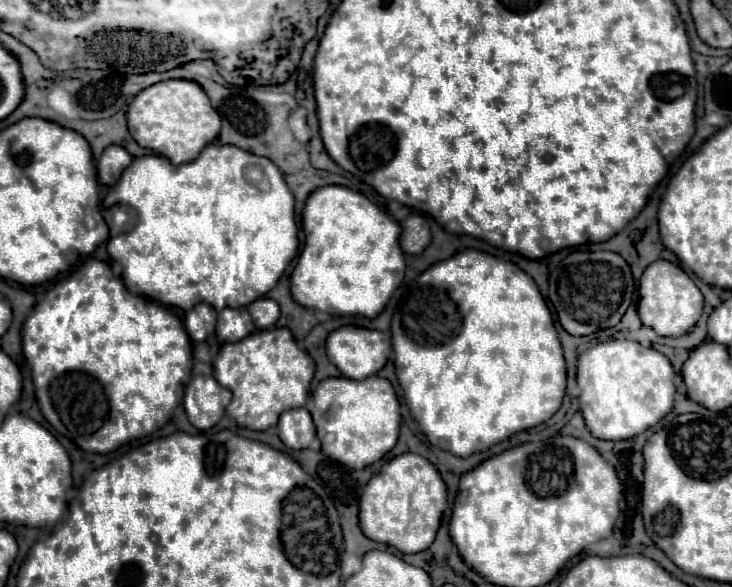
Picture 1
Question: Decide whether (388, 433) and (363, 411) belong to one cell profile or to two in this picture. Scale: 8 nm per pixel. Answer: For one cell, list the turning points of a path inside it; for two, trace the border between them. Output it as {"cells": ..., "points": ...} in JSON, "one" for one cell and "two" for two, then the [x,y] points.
{"cells":"one","points":[[388,423]]}

